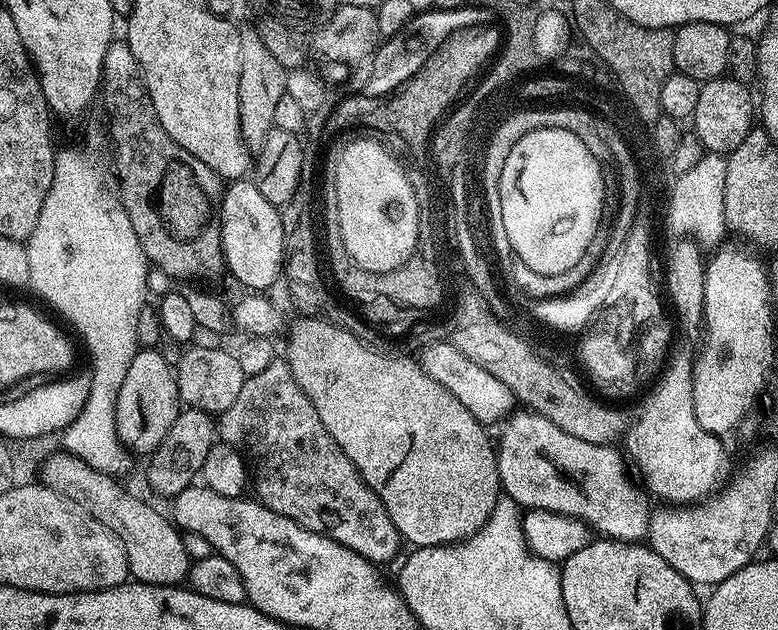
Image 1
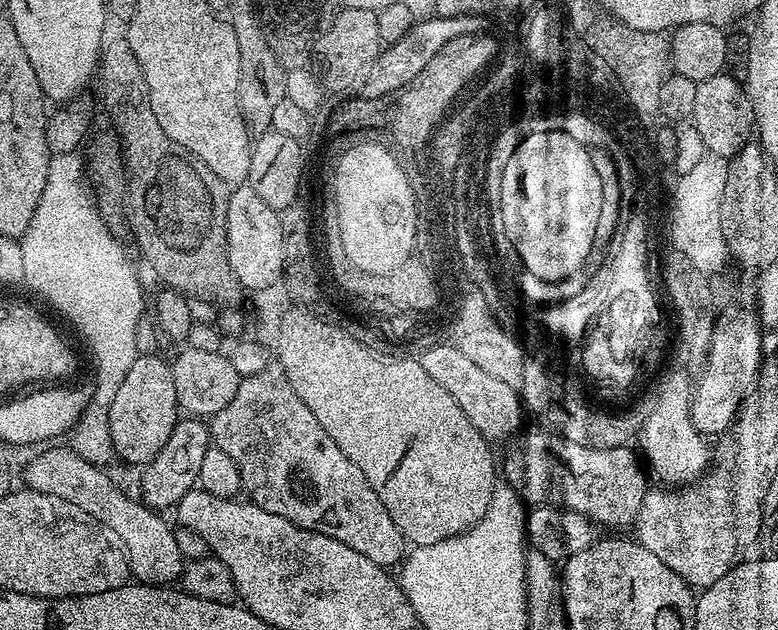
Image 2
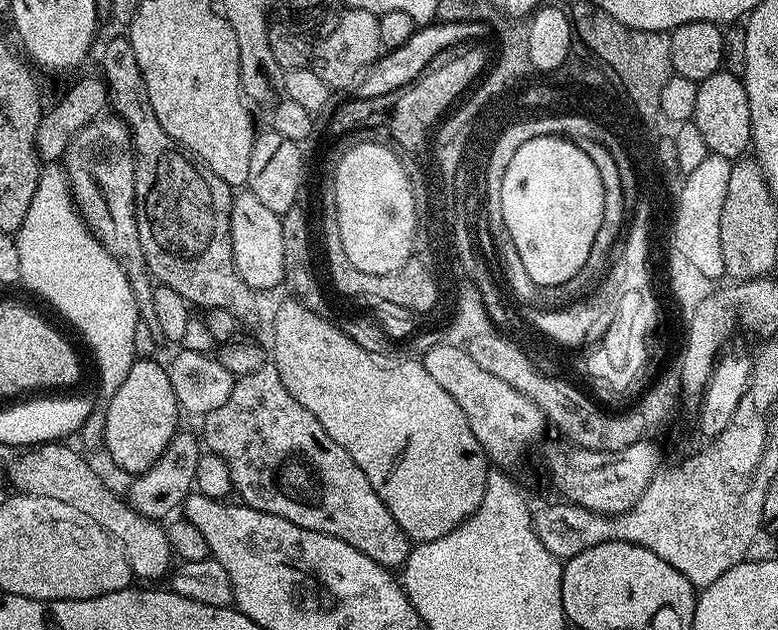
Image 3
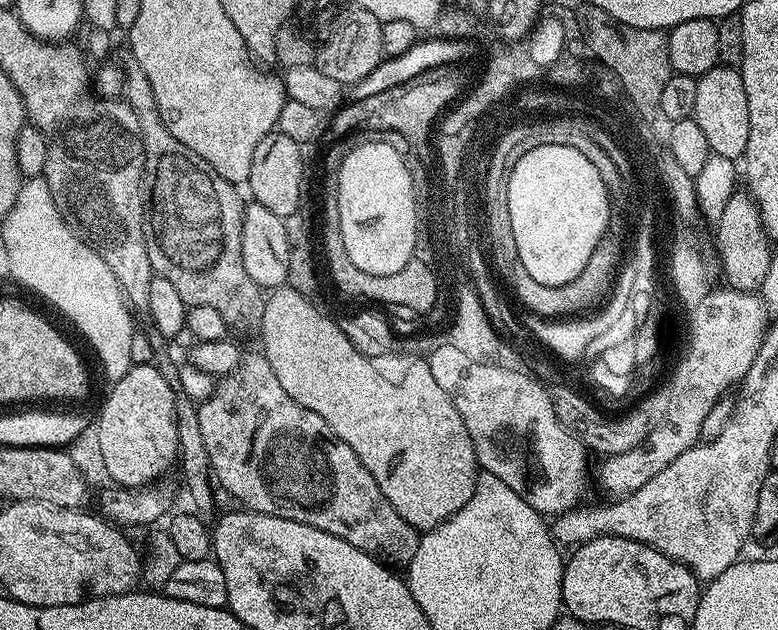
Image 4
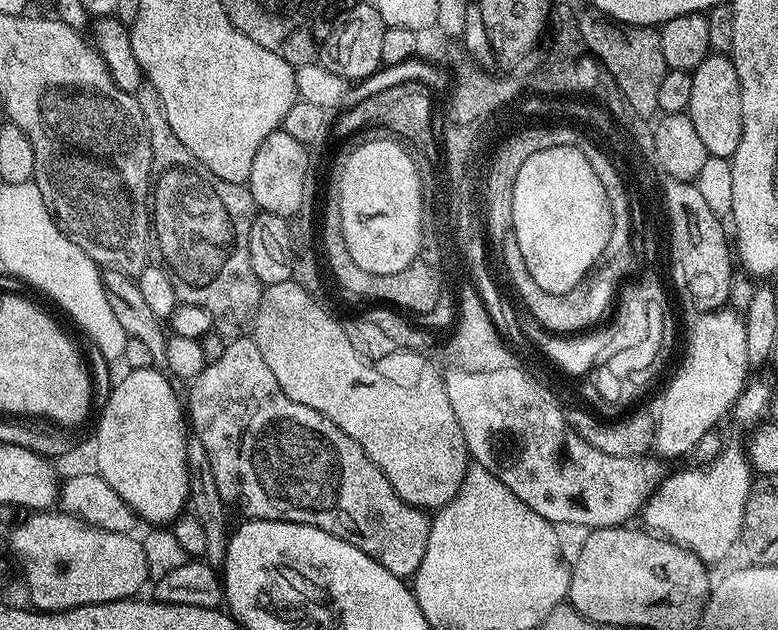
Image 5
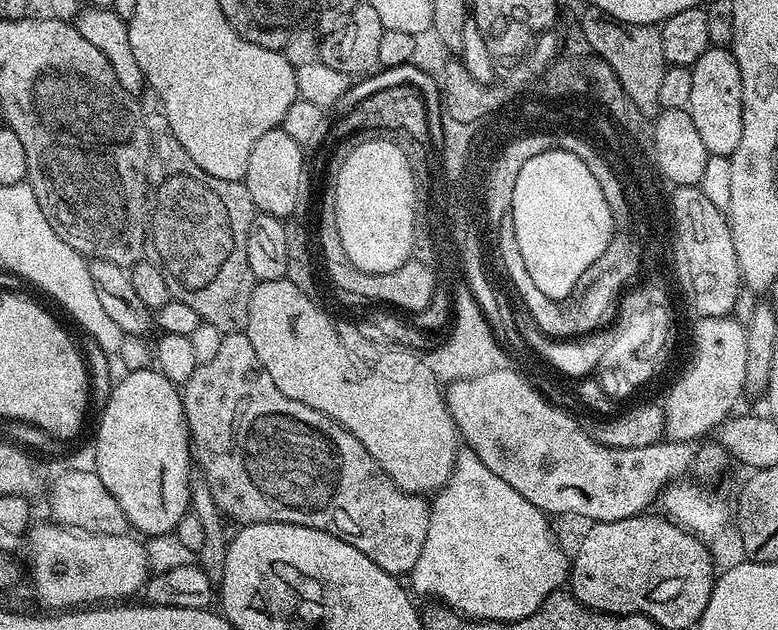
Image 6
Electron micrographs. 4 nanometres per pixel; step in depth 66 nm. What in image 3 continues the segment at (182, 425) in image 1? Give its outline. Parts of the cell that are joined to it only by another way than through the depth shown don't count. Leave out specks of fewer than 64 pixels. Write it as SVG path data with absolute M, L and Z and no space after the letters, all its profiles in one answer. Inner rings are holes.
M177 431L172 440L166 446L166 450L159 460L152 463L151 468L139 473L136 480L126 491L126 499L138 514L149 516L157 522L171 517L172 512L183 505L184 499L193 491L196 483L196 471L198 462L202 458L202 444L192 432ZM197 440L197 441L196 441ZM201 448L201 452L200 452ZM172 512L172 513L171 513ZM164 516L164 517L163 517Z

